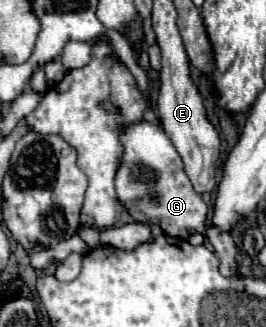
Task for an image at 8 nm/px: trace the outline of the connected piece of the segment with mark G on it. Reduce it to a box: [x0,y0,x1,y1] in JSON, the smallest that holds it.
[116,121,238,277]

